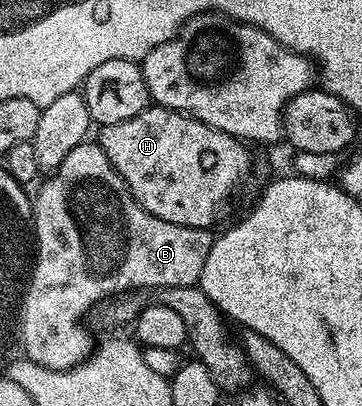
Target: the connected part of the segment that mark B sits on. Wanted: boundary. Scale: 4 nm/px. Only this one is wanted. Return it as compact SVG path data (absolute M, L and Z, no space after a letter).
M86 139L81 141L79 147L74 147L67 155L67 159L63 159L63 163L59 163L59 167L52 170L40 182L40 185L41 190L38 191L37 197L35 195L35 200L32 202L33 221L38 233L38 255L41 256L41 259L40 268L37 269L36 281L33 281L32 292L29 294L28 309L25 314L25 337L28 342L25 357L28 360L39 363L48 369L70 369L80 365L89 358L90 353L95 348L95 340L93 341L92 335L85 330L85 325L81 322L88 315L89 308L92 305L94 307L100 306L106 299L115 297L119 293L156 291L158 289L170 289L176 285L197 285L200 282L203 263L207 263L207 251L211 244L210 230L183 227L179 223L167 223L163 219L151 215L151 211L144 209L133 198L127 183L119 175L119 171L115 171L111 159L107 159L107 155L101 150L100 144L96 140Z

